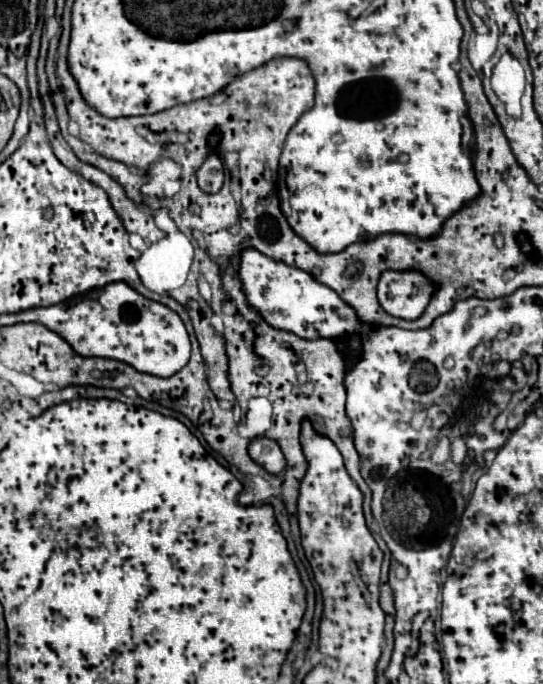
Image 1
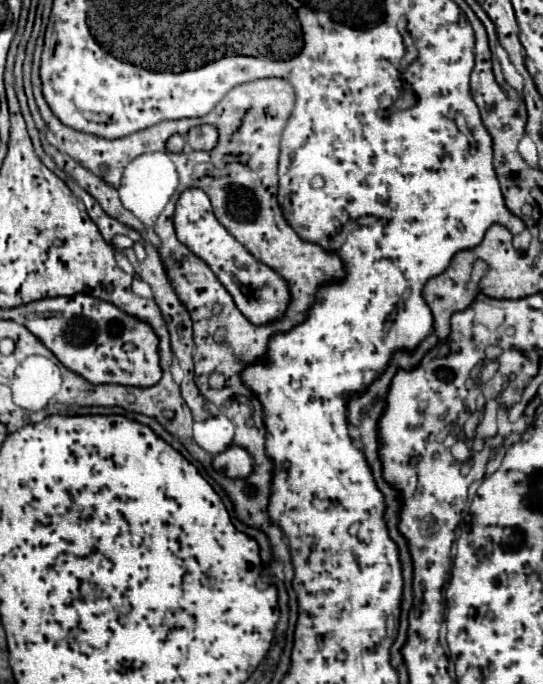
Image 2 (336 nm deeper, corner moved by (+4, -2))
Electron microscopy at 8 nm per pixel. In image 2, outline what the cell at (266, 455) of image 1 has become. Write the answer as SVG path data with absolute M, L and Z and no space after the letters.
M230 445L226 451L214 455L212 467L218 473L236 479L236 477L244 477L244 475L248 475L248 471L252 471L252 457L242 447Z

